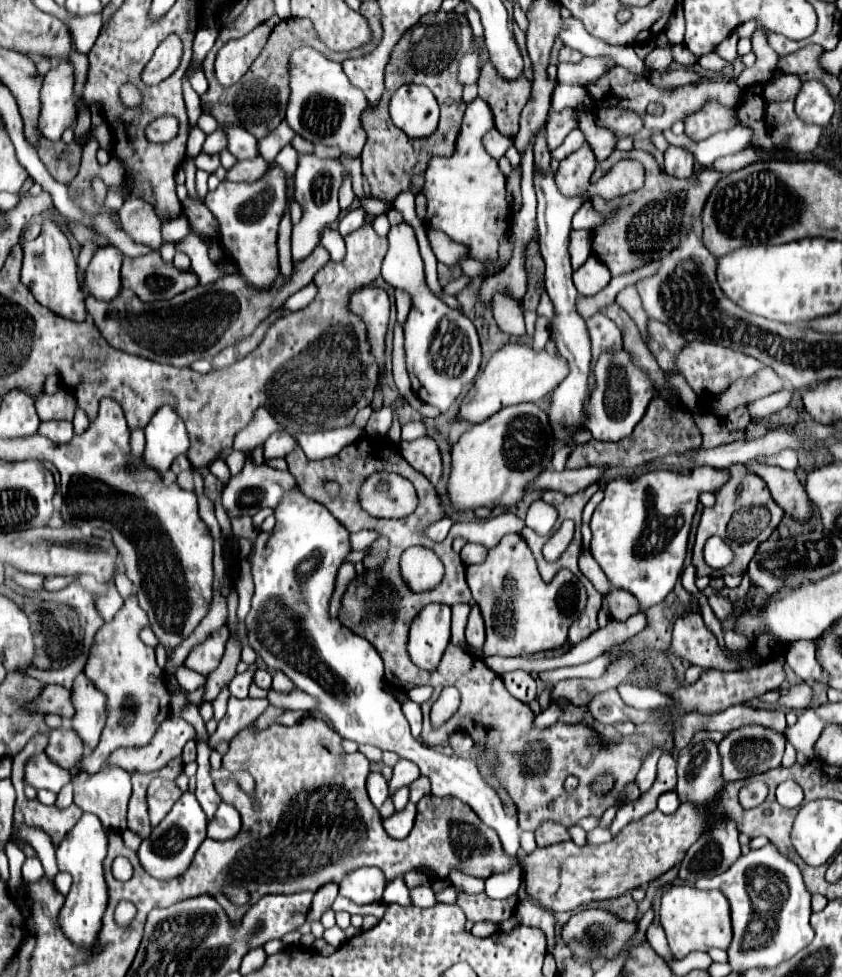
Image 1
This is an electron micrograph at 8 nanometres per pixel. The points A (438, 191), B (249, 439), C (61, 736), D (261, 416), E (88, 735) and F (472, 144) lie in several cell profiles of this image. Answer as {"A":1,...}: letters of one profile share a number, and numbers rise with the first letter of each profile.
{"A":1,"B":2,"C":3,"D":2,"E":4,"F":1}

